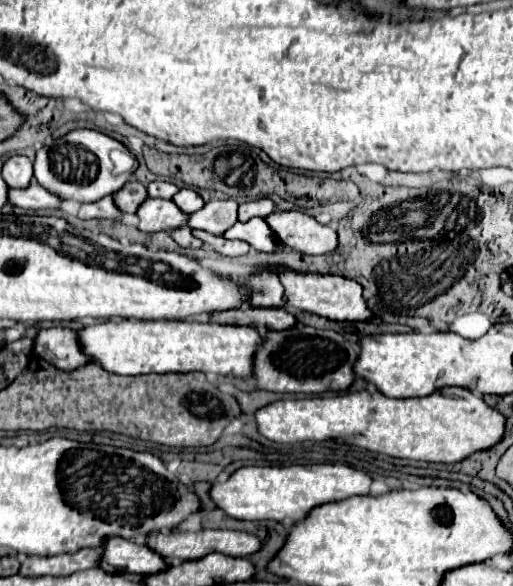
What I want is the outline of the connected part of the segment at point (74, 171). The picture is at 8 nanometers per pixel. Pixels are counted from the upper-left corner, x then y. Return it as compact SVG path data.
M76 129L70 131L68 135L60 137L54 141L52 147L42 147L36 153L34 159L34 177L38 179L38 183L48 189L48 191L56 191L62 199L74 199L78 203L88 203L88 201L96 201L102 199L108 193L116 193L124 187L124 183L128 181L128 175L114 175L114 163L110 161L110 151L124 151L128 153L128 149L100 133L94 129Z

